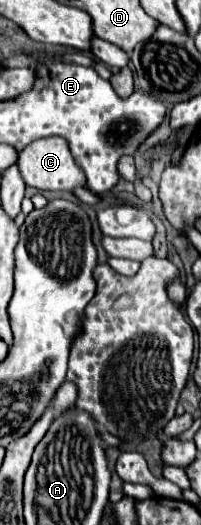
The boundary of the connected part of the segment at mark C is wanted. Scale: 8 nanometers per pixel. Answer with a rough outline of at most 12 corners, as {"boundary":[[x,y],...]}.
{"boundary":[[45,137],[19,151],[25,185],[83,187],[67,141]]}

